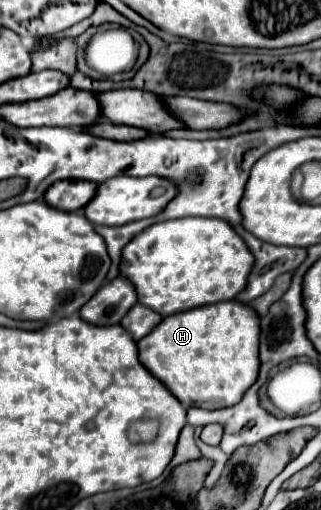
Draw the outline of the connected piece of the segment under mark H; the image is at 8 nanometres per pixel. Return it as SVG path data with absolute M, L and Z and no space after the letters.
M225 301L213 303L205 307L197 307L193 311L183 311L165 317L149 335L145 335L139 347L141 363L167 385L167 389L185 405L185 407L203 407L203 409L219 409L231 407L245 391L257 381L259 373L259 315L251 305L241 301Z

